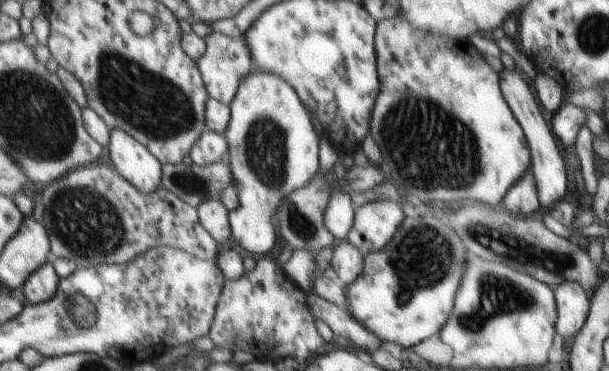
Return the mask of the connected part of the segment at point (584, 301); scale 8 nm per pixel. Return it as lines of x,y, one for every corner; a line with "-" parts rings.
565,281
554,288
559,311
558,331
571,338
583,328
590,313
590,291
579,281

